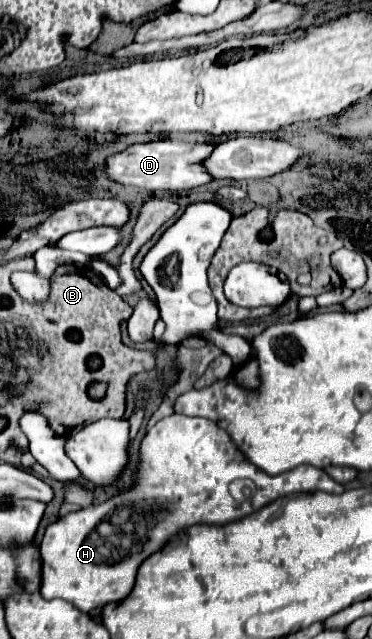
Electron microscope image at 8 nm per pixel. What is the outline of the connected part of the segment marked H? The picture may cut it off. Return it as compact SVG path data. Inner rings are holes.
M174 413L170 417L160 419L142 439L138 451L138 467L130 489L110 497L106 503L68 513L46 529L40 545L40 555L42 555L40 593L44 599L56 599L56 597L64 599L86 613L96 607L104 607L108 603L120 603L134 589L140 563L144 563L148 555L160 551L168 543L168 539L176 537L184 527L194 523L200 525L234 523L288 493L312 493L312 491L326 491L326 493L340 495L344 493L344 487L334 479L328 479L328 475L322 469L316 469L312 465L300 465L280 475L268 475L244 457L244 453L232 443L230 435L222 427L218 427L218 423L212 423L210 419L186 417ZM234 479L252 479L256 485L256 495L242 503L234 501L232 495L228 493L228 485Z

